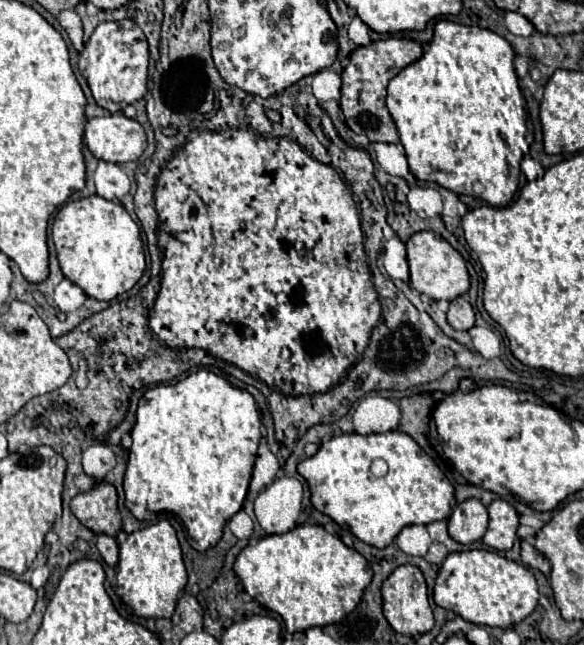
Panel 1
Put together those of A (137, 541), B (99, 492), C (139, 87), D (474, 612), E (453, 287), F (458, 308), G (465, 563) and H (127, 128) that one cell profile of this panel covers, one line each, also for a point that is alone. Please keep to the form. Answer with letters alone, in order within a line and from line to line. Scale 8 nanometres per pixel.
A
B
C
D G
E
F
H

